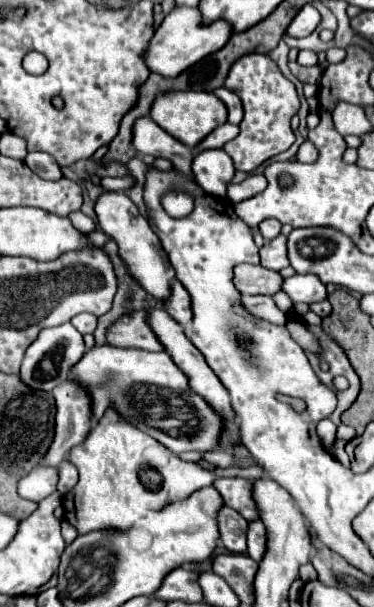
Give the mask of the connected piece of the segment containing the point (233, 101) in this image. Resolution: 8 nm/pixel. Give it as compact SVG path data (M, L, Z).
M219 87L219 89L215 91L215 95L225 103L227 113L229 113L229 123L239 125L241 119L243 119L243 105L241 105L241 99L239 99L233 91L229 91L229 89L225 89L225 87Z

